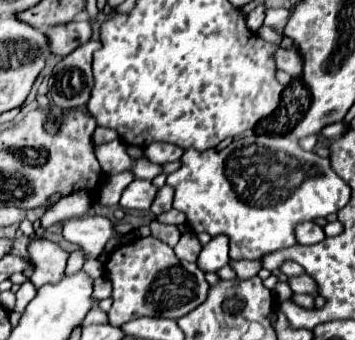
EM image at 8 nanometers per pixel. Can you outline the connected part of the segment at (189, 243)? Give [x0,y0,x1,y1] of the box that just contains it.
[175,231,203,261]

